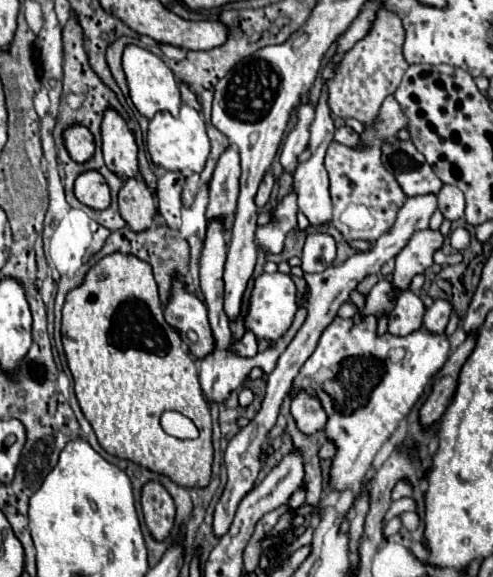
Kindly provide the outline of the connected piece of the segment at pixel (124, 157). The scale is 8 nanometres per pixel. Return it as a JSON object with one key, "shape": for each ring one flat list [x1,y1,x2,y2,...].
{"shape":[[105,111,101,135,103,135,103,157,109,171,119,175,121,179,137,177,139,175,137,143,119,113]]}

